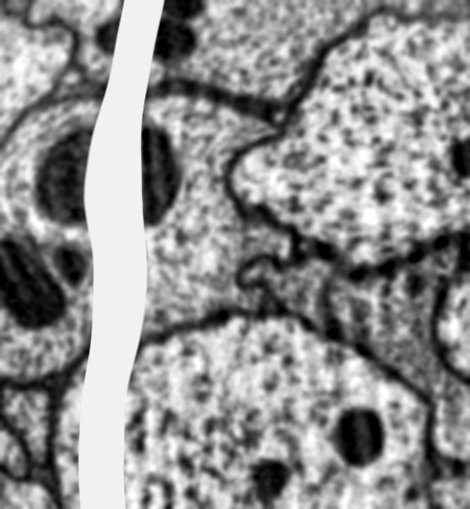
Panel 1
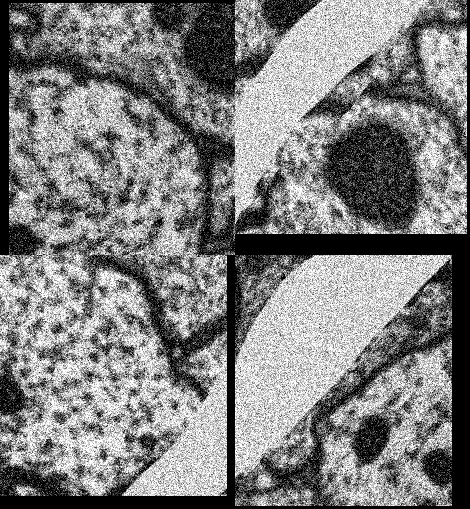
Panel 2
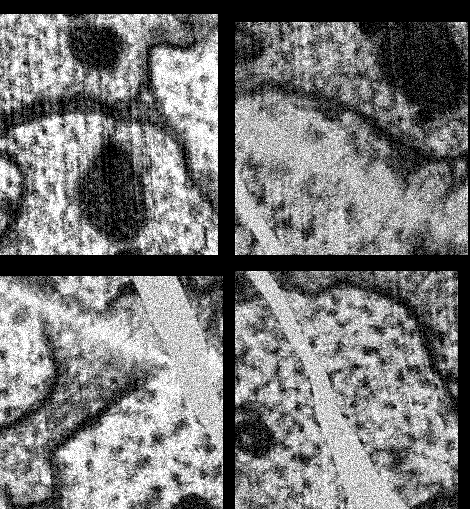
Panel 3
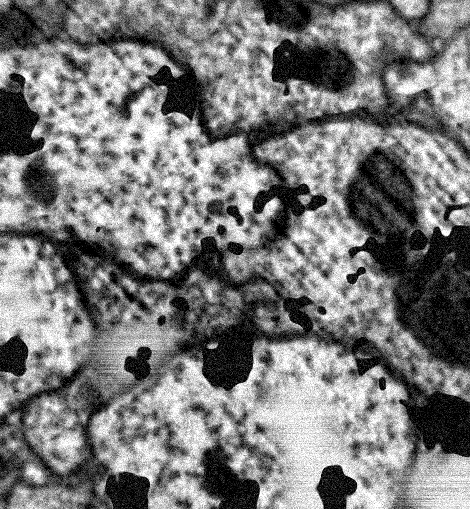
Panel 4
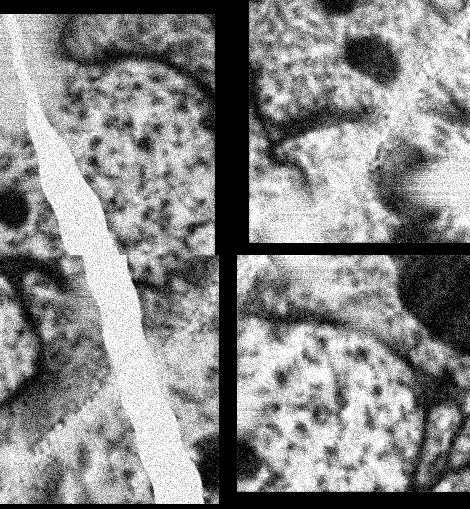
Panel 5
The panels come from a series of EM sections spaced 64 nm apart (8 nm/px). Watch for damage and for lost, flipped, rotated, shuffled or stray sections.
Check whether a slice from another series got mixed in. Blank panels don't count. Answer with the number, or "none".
none

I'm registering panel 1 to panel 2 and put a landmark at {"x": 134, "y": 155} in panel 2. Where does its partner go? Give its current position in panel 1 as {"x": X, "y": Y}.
{"x": 171, "y": 396}

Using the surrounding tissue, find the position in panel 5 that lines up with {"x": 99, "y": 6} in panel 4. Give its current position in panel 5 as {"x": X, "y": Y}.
{"x": 94, "y": 18}

